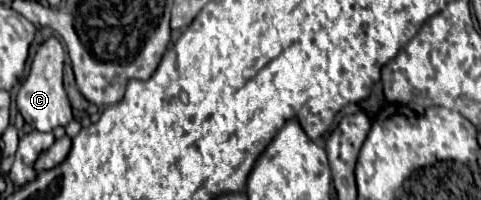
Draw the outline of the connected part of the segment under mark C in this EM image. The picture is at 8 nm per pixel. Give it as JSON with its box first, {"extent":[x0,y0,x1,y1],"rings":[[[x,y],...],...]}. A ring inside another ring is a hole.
{"extent":[17,36,71,132],"rings":[[[49,36],[43,44],[37,46],[35,58],[31,62],[29,74],[19,86],[17,98],[19,98],[19,112],[25,118],[25,122],[41,132],[49,132],[55,126],[67,126],[71,120],[71,104],[67,100],[65,88],[63,88],[63,60],[65,60],[65,50],[59,44],[57,38]]]}

